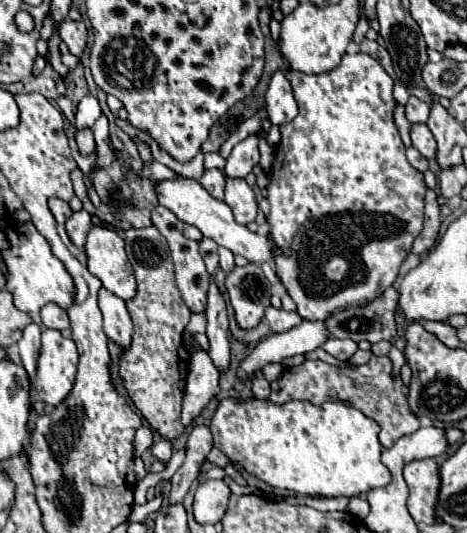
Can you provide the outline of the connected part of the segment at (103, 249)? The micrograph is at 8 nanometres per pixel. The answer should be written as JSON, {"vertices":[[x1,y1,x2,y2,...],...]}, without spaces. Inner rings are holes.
{"vertices":[[100,224,92,226,86,238,84,252,88,256,88,270,102,282,102,286,122,300,136,294,136,280,124,250,124,238,118,230]]}

